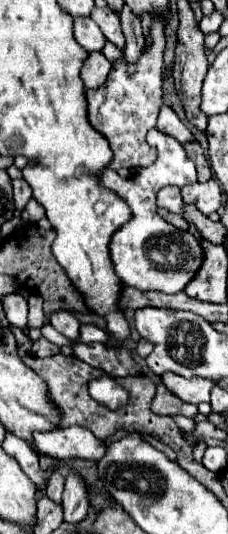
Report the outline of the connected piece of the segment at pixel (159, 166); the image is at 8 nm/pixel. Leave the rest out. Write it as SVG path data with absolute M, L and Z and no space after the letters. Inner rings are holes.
M153 128L147 132L147 142L155 146L159 152L157 160L151 166L139 170L135 178L121 178L113 170L105 170L99 178L103 188L113 190L131 208L131 220L125 222L111 236L109 254L111 254L113 270L123 284L139 290L159 290L165 294L173 294L183 290L187 282L193 278L193 274L199 270L203 252L199 246L199 236L177 230L157 214L155 194L169 184L177 184L177 186L193 184L197 182L197 174L195 174L193 160L189 160L183 146L173 136L167 136L165 132Z

